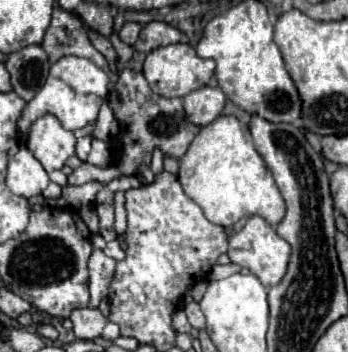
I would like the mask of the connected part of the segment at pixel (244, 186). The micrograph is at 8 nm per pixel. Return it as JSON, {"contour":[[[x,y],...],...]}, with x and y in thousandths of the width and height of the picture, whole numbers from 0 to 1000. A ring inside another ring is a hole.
{"contour":[[[626,330],[609,352],[575,364],[540,432],[517,455],[511,511],[534,557],[580,591],[586,614],[609,636],[644,648],[672,642],[684,625],[730,608],[793,642],[822,608],[822,580],[782,506],[782,489],[736,432],[713,358],[678,330]]]}

